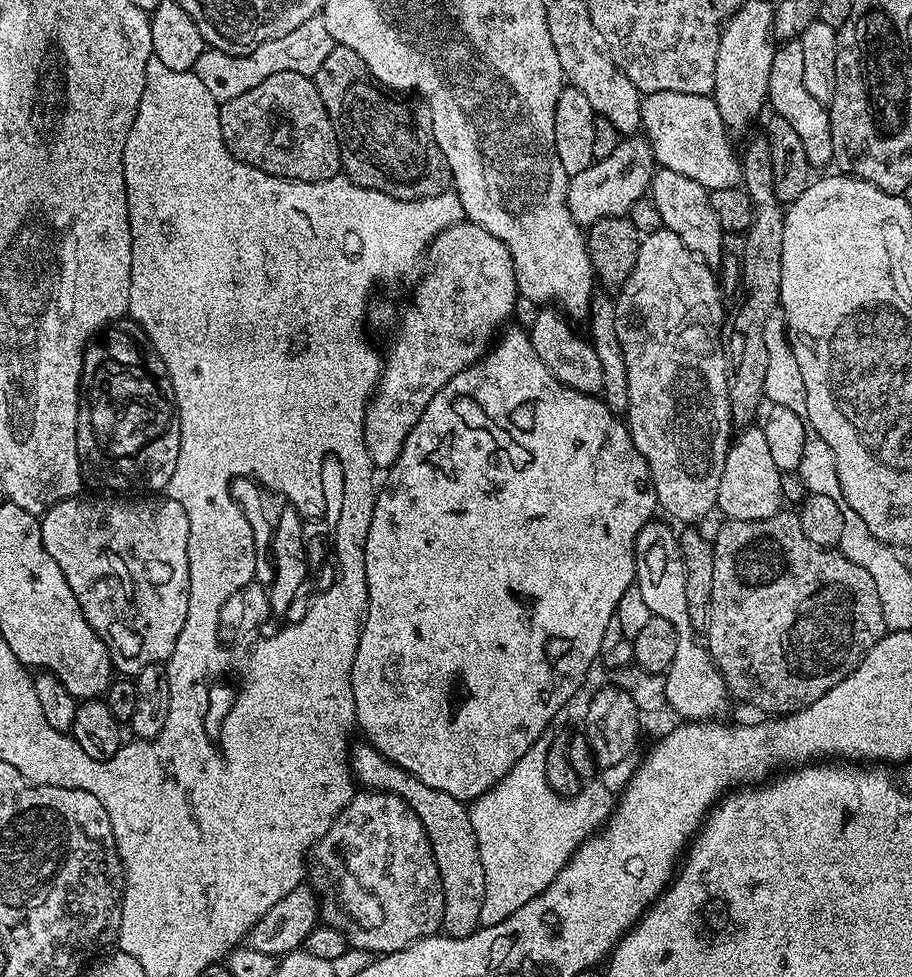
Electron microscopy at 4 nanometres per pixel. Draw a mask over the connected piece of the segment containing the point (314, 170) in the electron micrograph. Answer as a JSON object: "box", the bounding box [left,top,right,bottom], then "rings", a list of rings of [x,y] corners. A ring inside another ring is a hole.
{"box":[220,72,342,180],"rings":[[[283,72],[283,73],[282,73],[282,74],[270,74],[270,78],[266,78],[266,82],[258,82],[258,86],[254,86],[254,90],[246,90],[246,92],[245,92],[245,93],[244,93],[244,94],[240,94],[240,95],[238,95],[238,96],[237,96],[237,97],[236,97],[236,98],[232,98],[232,99],[230,99],[230,100],[226,100],[226,101],[223,101],[223,103],[221,103],[221,104],[220,104],[220,122],[221,122],[221,128],[222,128],[222,132],[223,132],[223,138],[224,138],[224,140],[225,140],[225,142],[227,142],[227,146],[228,146],[228,149],[229,149],[229,150],[230,150],[230,154],[231,154],[231,155],[232,155],[232,156],[233,156],[233,157],[234,157],[234,159],[236,159],[236,160],[241,160],[241,162],[242,162],[242,163],[244,163],[244,164],[249,164],[249,165],[250,165],[250,166],[254,166],[254,167],[255,167],[255,168],[257,168],[257,169],[258,169],[258,170],[262,170],[262,171],[263,171],[263,172],[265,172],[265,173],[266,173],[266,174],[270,174],[270,175],[271,175],[271,176],[281,176],[281,177],[282,177],[282,178],[284,178],[284,179],[286,179],[286,180],[301,180],[301,178],[319,178],[319,180],[328,180],[328,179],[330,179],[330,177],[334,177],[334,176],[339,176],[339,175],[341,175],[341,172],[342,172],[342,169],[341,169],[341,166],[340,166],[340,139],[338,139],[338,137],[336,137],[336,131],[335,131],[335,130],[334,130],[334,126],[333,126],[333,125],[332,125],[332,123],[331,123],[331,122],[330,122],[330,114],[326,114],[326,106],[322,106],[322,94],[318,94],[318,90],[317,90],[317,89],[316,89],[316,81],[315,81],[315,79],[313,79],[313,77],[311,77],[311,76],[303,76],[303,75],[302,75],[302,74],[298,74],[298,73],[297,73],[297,72]],[[272,98],[276,98],[276,100],[278,100],[278,110],[282,110],[282,104],[284,104],[284,110],[288,110],[288,108],[286,108],[286,106],[288,106],[288,104],[292,104],[292,108],[294,108],[294,110],[300,110],[300,108],[302,108],[302,106],[304,106],[304,108],[302,108],[302,114],[304,114],[304,116],[296,116],[296,118],[294,118],[294,120],[292,120],[292,118],[286,118],[286,114],[284,114],[284,112],[272,112]],[[312,114],[314,114],[314,124],[310,124],[310,122],[302,122],[302,120],[298,120],[298,118],[306,118],[306,116],[312,116]]]}

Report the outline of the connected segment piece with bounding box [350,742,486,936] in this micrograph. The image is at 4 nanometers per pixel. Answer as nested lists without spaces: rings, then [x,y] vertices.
[[[353,743],[350,748],[351,774],[355,783],[368,790],[392,792],[405,800],[414,814],[418,814],[426,830],[426,838],[434,850],[434,862],[438,862],[438,874],[442,878],[443,931],[449,936],[469,936],[481,927],[480,915],[482,902],[486,898],[486,878],[478,850],[478,838],[468,817],[465,801],[426,786],[426,782],[414,778],[414,774],[387,760],[372,744],[359,743]]]

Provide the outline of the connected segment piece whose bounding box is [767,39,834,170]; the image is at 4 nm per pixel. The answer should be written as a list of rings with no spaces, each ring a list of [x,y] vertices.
[[[799,39],[783,41],[773,51],[770,62],[770,82],[768,83],[767,103],[777,116],[786,118],[793,130],[798,130],[798,138],[802,138],[802,147],[806,150],[806,158],[813,169],[820,170],[823,164],[831,165],[834,154],[834,138],[830,138],[830,118],[825,105],[818,102],[806,90],[806,82],[802,82],[804,59]]]

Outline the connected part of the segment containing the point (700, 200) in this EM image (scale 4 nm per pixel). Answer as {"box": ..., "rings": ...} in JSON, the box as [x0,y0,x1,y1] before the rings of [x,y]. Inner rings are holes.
{"box":[650,167,725,266],"rings":[[[657,167],[652,174],[650,197],[658,208],[663,227],[674,233],[691,252],[709,266],[716,266],[722,260],[725,233],[718,215],[709,207],[709,193],[702,185],[675,170]]]}

